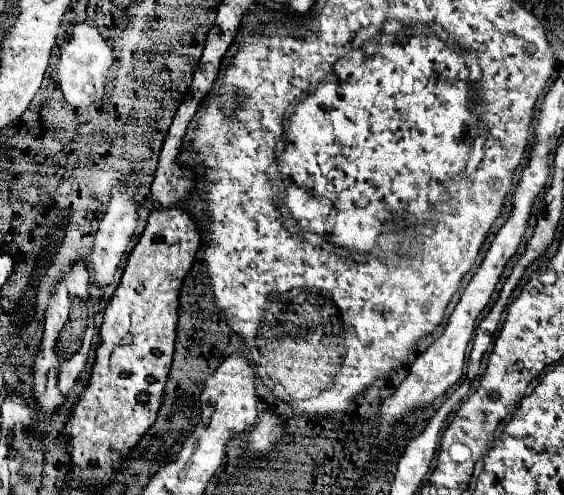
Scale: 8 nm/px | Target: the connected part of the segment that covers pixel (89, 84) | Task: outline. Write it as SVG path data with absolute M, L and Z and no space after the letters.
M81 20L73 22L69 28L69 40L61 48L61 58L57 66L57 82L65 100L75 108L93 106L95 102L99 102L105 94L105 84L111 72L111 64L113 64L111 50L107 48L105 40L95 30L95 26Z

